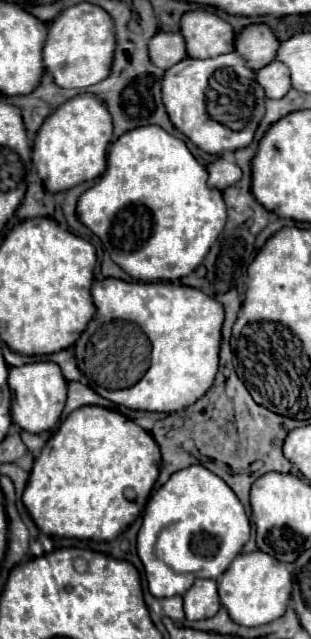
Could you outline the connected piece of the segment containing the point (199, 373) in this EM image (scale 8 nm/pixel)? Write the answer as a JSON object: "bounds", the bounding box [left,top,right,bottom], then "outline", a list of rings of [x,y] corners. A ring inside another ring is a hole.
{"bounds":[75,277,223,413],"outline":[[[107,277],[103,281],[97,281],[91,287],[91,295],[93,295],[93,303],[97,307],[95,311],[95,319],[91,319],[89,329],[83,331],[83,335],[79,337],[79,341],[75,343],[75,357],[77,357],[77,365],[83,371],[83,375],[87,377],[87,383],[93,391],[97,391],[101,397],[117,403],[117,405],[125,405],[129,409],[143,409],[143,411],[161,411],[161,413],[173,413],[179,409],[185,409],[189,405],[193,405],[199,397],[205,395],[205,391],[213,385],[217,367],[219,367],[219,343],[221,343],[221,325],[223,325],[223,307],[221,303],[217,303],[213,297],[205,295],[199,289],[193,287],[185,287],[185,285],[173,285],[173,283],[131,283],[131,281],[121,281],[121,279],[113,279]]]}

